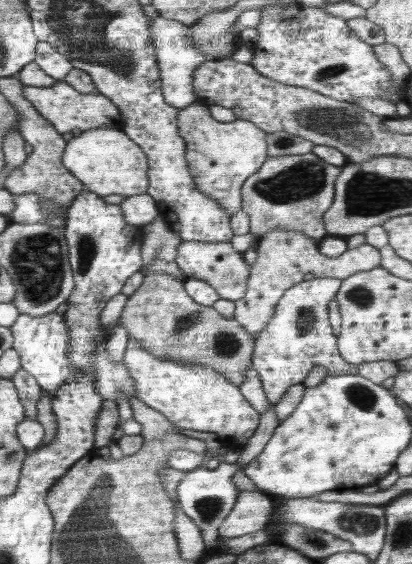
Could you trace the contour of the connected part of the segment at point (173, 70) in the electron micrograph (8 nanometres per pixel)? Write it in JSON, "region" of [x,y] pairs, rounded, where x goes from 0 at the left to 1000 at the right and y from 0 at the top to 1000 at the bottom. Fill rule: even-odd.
{"region":[[[391,28],[371,32],[362,43],[362,66],[376,83],[376,101],[381,101],[391,133],[396,176],[405,186],[434,195],[476,179],[473,161],[468,161],[468,128],[478,124],[478,117],[507,106],[522,106],[493,98],[454,57],[459,57],[459,44]]]}

